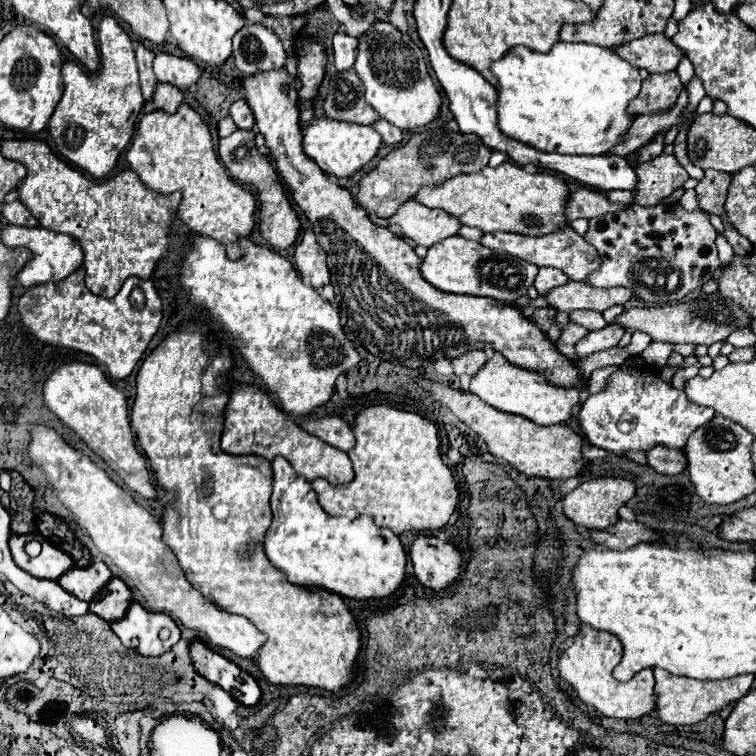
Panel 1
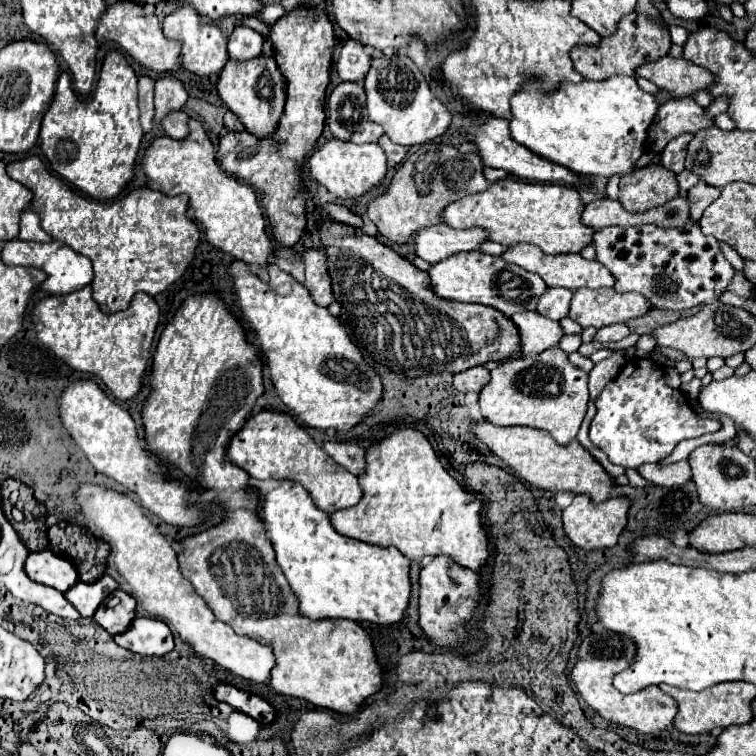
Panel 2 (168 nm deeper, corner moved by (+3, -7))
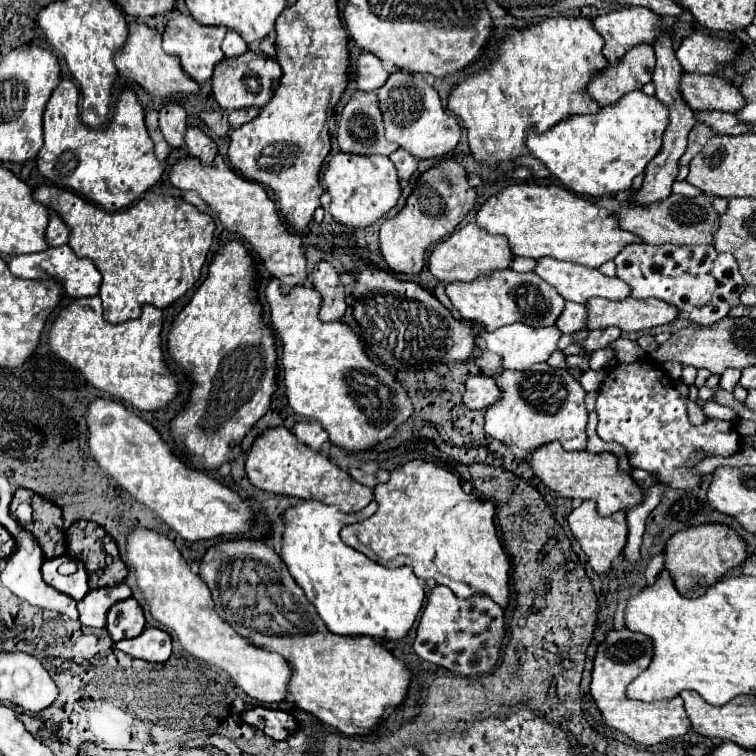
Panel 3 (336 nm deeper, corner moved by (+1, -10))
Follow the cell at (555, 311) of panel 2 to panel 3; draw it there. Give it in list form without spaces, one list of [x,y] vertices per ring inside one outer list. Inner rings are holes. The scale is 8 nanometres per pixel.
[[[566,302],[562,314],[556,320],[556,326],[566,334],[566,332],[576,332],[586,326],[586,308],[582,304]]]

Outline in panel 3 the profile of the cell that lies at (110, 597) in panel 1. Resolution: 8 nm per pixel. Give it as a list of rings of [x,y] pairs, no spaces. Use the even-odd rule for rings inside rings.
[[[126,598],[122,602],[116,602],[108,610],[106,618],[106,630],[114,638],[114,642],[124,640],[124,638],[134,638],[138,636],[146,626],[142,606],[134,598]]]

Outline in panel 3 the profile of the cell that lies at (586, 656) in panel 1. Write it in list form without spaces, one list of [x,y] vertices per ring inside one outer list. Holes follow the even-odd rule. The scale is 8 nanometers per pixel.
[[[612,630],[606,640],[598,646],[594,668],[592,668],[592,682],[590,682],[590,694],[604,718],[604,722],[620,732],[624,732],[628,738],[632,738],[636,744],[652,746],[658,742],[664,742],[668,738],[684,736],[690,730],[690,720],[684,710],[684,702],[680,696],[672,700],[660,700],[660,702],[636,702],[628,700],[624,696],[626,686],[650,664],[654,656],[654,648],[650,638],[638,632],[630,630]]]

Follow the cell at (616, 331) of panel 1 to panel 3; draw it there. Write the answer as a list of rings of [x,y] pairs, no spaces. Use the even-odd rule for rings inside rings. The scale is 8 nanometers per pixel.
[[[604,328],[604,330],[590,330],[588,338],[582,342],[582,346],[586,346],[588,352],[606,348],[610,342],[614,342],[616,338],[620,338],[620,330],[618,328]]]

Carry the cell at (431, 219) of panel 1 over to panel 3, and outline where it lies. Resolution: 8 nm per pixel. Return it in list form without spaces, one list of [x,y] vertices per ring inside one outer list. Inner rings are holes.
[[[468,224],[464,228],[458,228],[450,238],[438,242],[428,258],[428,270],[442,282],[452,280],[470,280],[476,278],[480,272],[488,274],[496,268],[508,268],[508,262],[512,260],[512,252],[508,246],[506,236],[494,236],[486,230],[478,230],[474,224]]]

